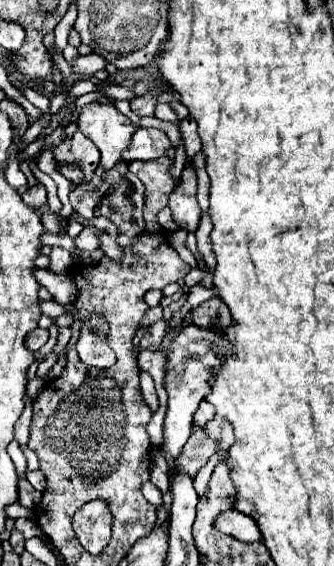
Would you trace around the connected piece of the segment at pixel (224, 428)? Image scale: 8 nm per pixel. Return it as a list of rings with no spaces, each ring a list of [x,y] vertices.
[[[210,420],[205,427],[206,433],[214,440],[218,440],[217,453],[227,451],[234,444],[234,430],[226,420]]]

